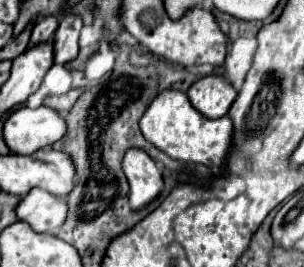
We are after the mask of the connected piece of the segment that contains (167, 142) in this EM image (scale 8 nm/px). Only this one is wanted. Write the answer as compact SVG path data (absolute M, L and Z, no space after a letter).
M180 90L160 92L140 118L140 130L148 142L166 152L170 158L204 166L222 166L232 140L232 122L228 116L222 116L220 120L208 120L194 110L188 96Z

